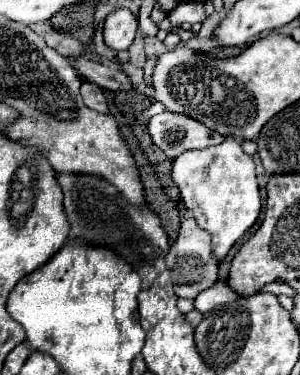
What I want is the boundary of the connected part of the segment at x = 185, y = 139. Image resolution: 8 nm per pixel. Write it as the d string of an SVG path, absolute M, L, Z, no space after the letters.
M165 111L161 115L151 117L149 135L153 143L167 155L177 157L189 149L205 149L211 145L219 145L223 135L207 129L203 123L187 117Z

